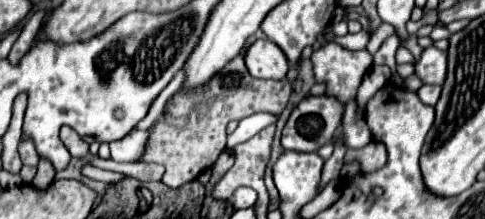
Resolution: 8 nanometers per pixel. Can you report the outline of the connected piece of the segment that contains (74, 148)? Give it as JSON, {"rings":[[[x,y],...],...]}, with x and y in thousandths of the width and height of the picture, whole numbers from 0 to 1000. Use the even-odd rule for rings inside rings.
{"rings":[[[132,575],[128,594],[124,594],[124,630],[128,630],[128,648],[132,648],[132,667],[140,676],[140,694],[153,712],[153,721],[173,721],[173,712],[181,712],[181,658],[148,594],[148,584],[140,584],[140,575]]]}

